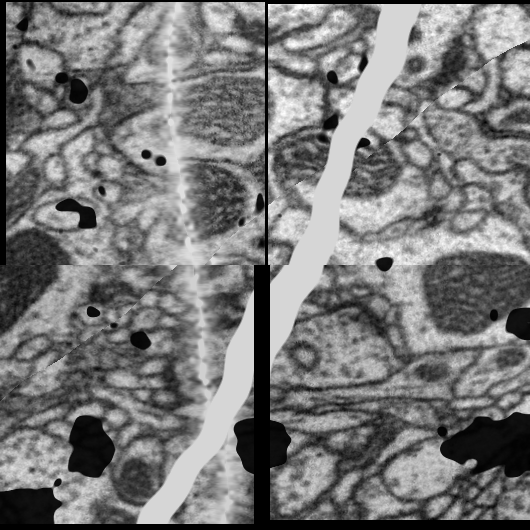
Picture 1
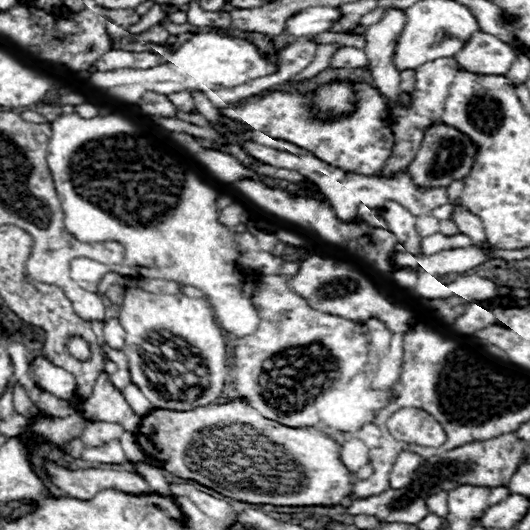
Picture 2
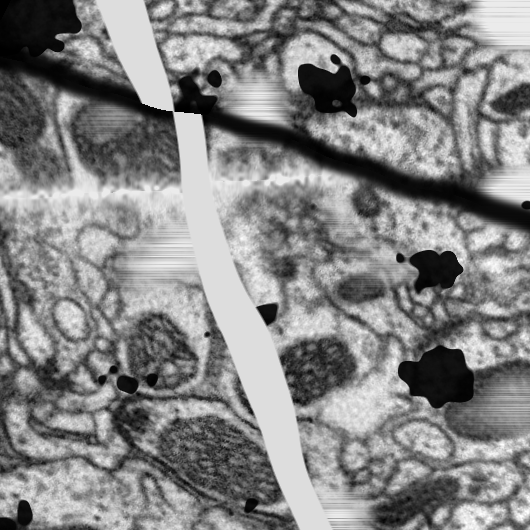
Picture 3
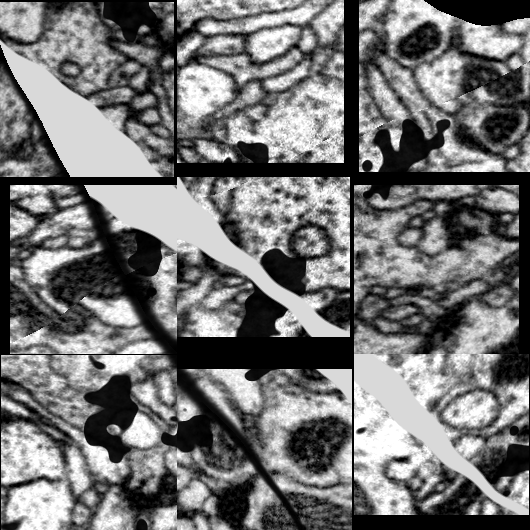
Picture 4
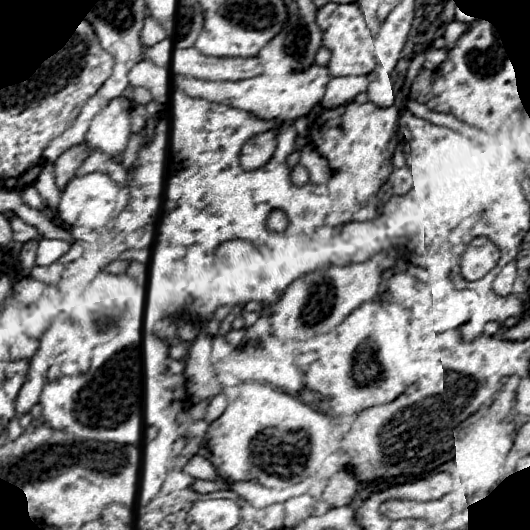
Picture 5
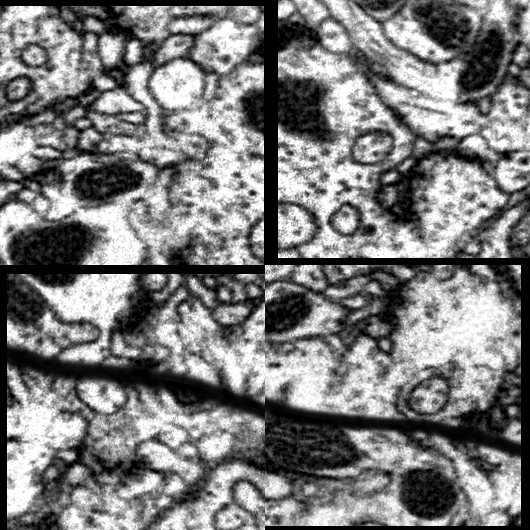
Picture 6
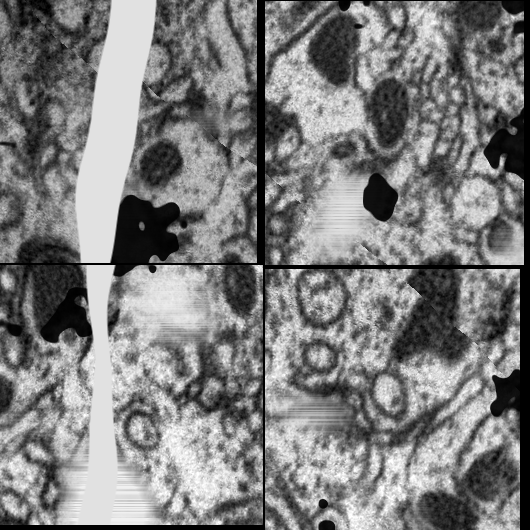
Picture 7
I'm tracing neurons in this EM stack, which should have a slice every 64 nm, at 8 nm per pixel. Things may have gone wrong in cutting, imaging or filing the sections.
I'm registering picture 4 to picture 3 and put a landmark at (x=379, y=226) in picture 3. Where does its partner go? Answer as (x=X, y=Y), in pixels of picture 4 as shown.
(x=334, y=256)

